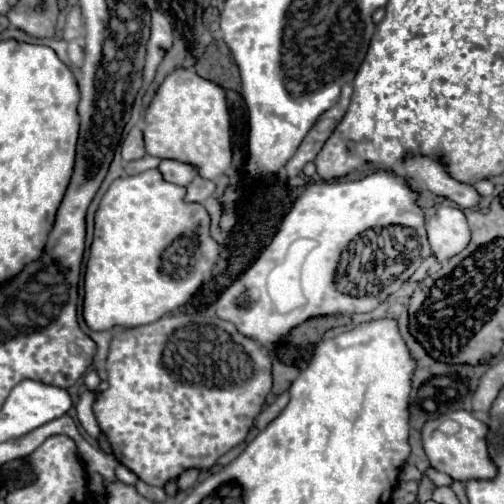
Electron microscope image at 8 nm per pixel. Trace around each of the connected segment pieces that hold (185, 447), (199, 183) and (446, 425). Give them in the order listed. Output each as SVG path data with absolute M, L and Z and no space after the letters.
M172 314L172 316L164 316L164 318L156 320L156 322L152 322L148 326L130 328L126 332L116 334L112 338L112 342L110 342L106 370L108 370L108 384L110 386L108 386L106 392L102 392L96 398L96 402L92 406L96 422L100 424L102 434L110 442L116 460L122 462L126 468L130 468L140 480L144 480L150 486L164 486L168 480L178 478L188 468L210 470L222 454L226 454L228 450L232 450L234 446L238 446L240 442L244 442L248 430L252 428L252 420L260 414L262 404L266 402L266 396L268 396L268 392L272 388L272 360L270 360L268 352L256 340L246 338L244 334L240 334L236 330L236 326L232 326L232 322L224 322L220 318L204 318L200 314L194 314L194 316Z
M196 176L192 180L192 184L186 186L188 194L186 194L186 202L204 202L206 198L210 198L216 190L216 184L212 180L206 180L202 176Z
M454 410L448 414L438 416L436 420L428 420L422 428L422 446L428 456L428 462L448 474L454 480L466 482L472 478L492 478L496 474L496 466L488 458L488 448L486 448L486 432L488 426L474 418L468 410Z

